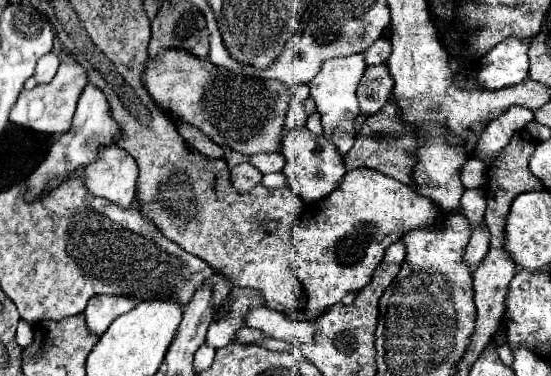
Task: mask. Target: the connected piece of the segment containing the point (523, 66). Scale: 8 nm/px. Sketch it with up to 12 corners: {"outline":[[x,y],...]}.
{"outline":[[507,38],[485,54],[481,88],[527,80],[529,38]]}

